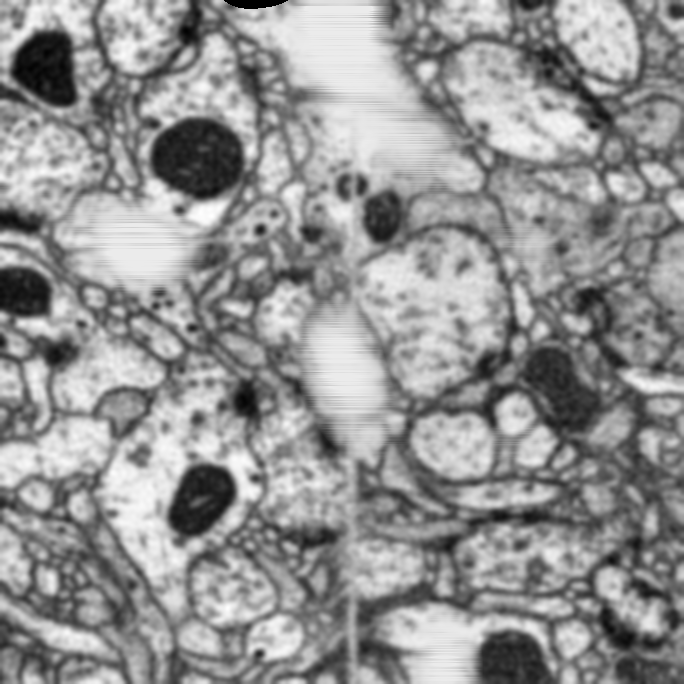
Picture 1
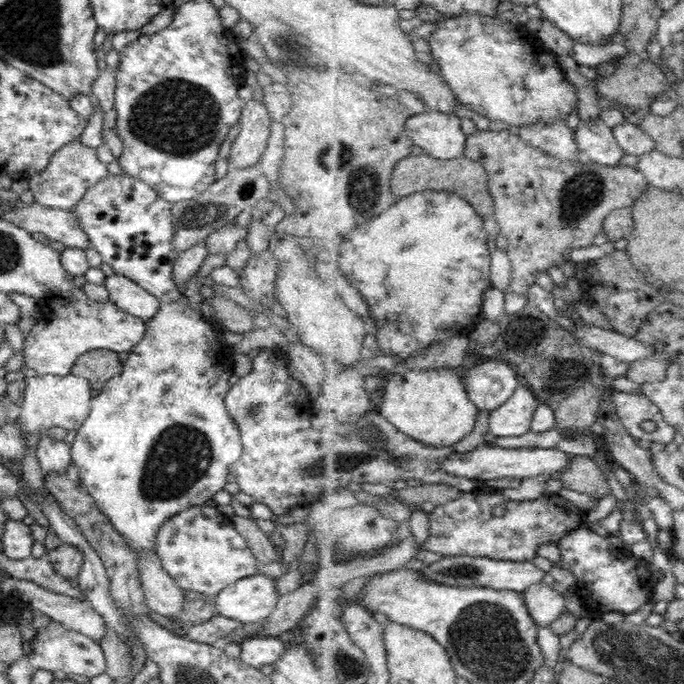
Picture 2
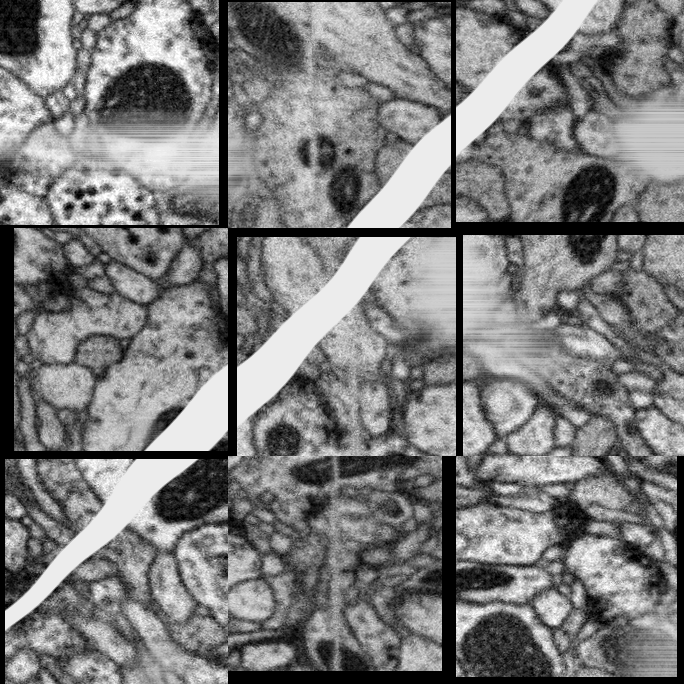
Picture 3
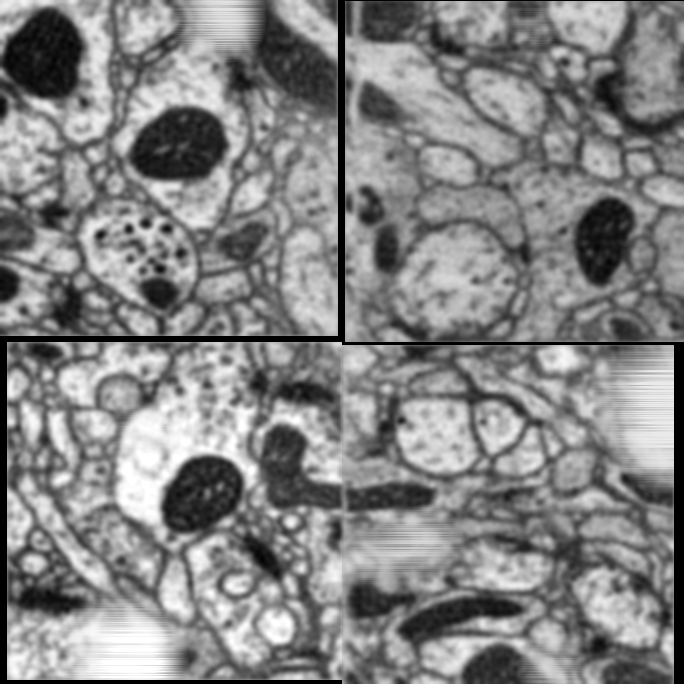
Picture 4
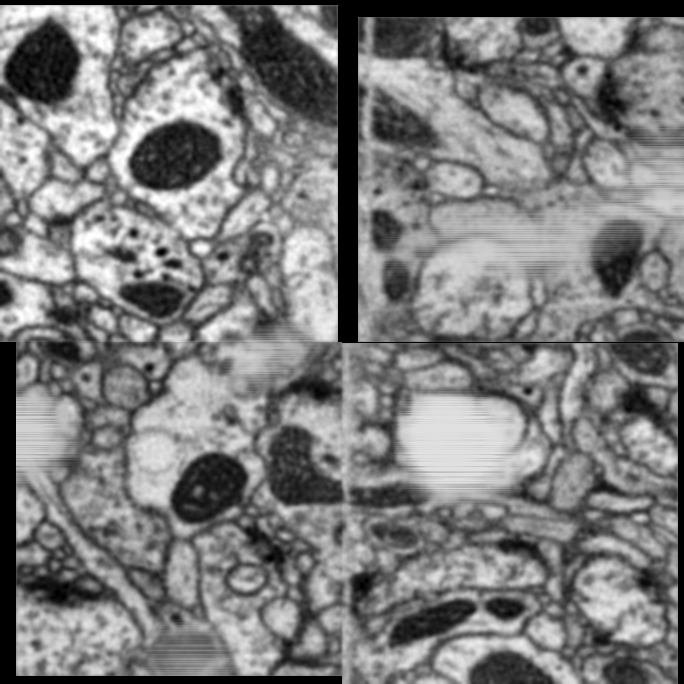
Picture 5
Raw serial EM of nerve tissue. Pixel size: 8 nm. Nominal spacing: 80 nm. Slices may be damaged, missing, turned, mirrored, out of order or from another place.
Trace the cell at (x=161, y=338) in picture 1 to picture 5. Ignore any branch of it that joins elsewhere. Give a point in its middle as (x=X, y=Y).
(x=141, y=333)

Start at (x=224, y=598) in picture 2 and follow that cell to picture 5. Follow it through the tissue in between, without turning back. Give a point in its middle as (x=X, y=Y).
(x=283, y=617)

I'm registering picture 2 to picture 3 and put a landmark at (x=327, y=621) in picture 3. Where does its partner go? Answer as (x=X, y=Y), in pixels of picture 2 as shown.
(x=318, y=616)

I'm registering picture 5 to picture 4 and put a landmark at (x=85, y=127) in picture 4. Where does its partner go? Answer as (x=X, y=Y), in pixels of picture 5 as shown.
(x=85, y=138)

